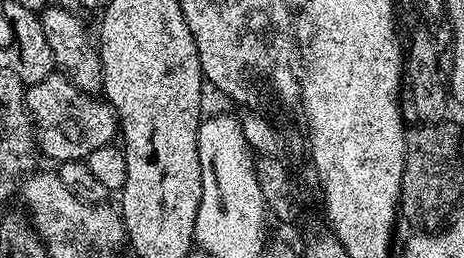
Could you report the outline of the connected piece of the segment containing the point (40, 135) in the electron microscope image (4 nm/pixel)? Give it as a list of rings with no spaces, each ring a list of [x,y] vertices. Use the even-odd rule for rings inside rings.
[[[53,72],[45,82],[27,87],[24,102],[28,105],[36,131],[39,153],[53,158],[56,164],[86,160],[94,148],[102,148],[118,134],[118,119],[115,110],[93,95],[82,92],[59,72]]]

